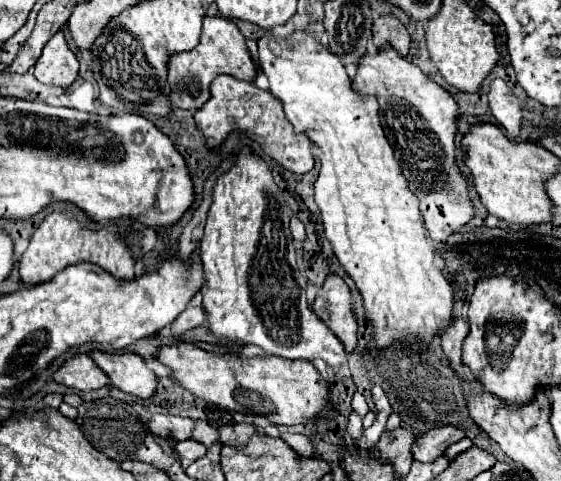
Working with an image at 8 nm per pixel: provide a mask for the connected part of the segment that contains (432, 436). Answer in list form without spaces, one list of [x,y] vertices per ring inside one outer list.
[[[441,426],[441,428],[433,428],[421,436],[417,436],[413,448],[411,448],[411,454],[413,454],[413,460],[419,460],[419,462],[431,462],[431,460],[437,460],[439,456],[445,454],[445,450],[461,440],[465,436],[465,432],[461,428],[453,428],[453,426]]]

